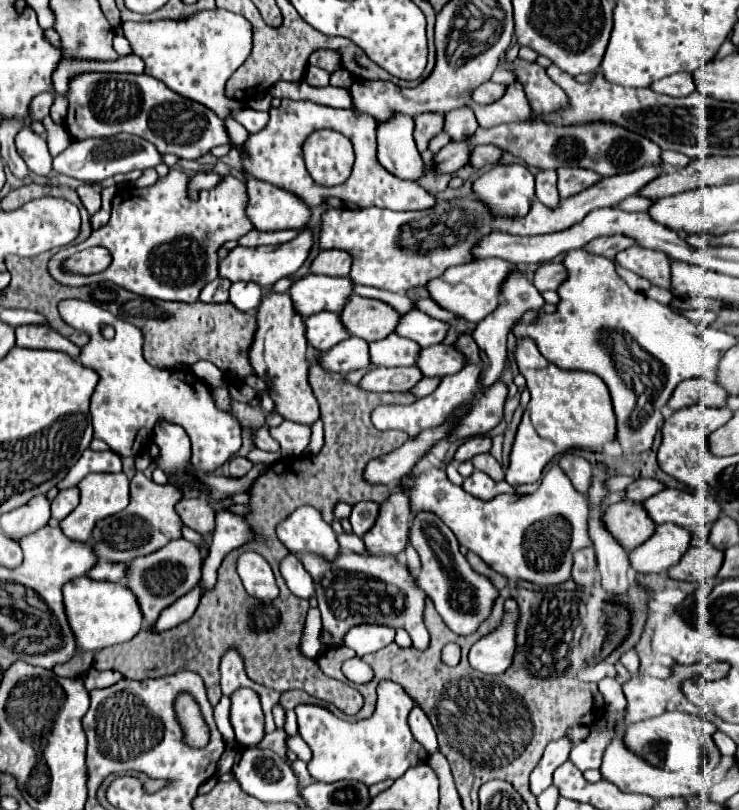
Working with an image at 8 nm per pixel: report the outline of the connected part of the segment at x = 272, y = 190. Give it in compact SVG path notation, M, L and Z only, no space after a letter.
M244 171L248 185L248 219L260 231L304 229L310 221L310 207L294 193L260 181Z

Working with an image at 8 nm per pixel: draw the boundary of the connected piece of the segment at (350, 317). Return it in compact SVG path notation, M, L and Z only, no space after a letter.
M352 295L342 311L342 323L350 335L362 337L368 343L394 333L400 313L384 301Z

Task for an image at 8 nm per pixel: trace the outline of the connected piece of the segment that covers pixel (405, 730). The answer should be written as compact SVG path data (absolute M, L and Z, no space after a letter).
M382 681L378 685L376 711L370 719L348 723L318 705L296 707L294 711L298 715L300 737L312 749L312 761L308 763L310 775L316 781L324 783L356 779L368 785L374 785L384 779L402 777L404 771L424 762L429 756L410 733L408 713L412 707L414 707L412 699L404 693L404 689L398 683L392 681Z

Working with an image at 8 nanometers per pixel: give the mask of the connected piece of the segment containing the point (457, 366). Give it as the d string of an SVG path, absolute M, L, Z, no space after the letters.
M432 345L420 351L420 359L416 363L424 377L446 377L458 373L466 365L466 357L452 345Z

